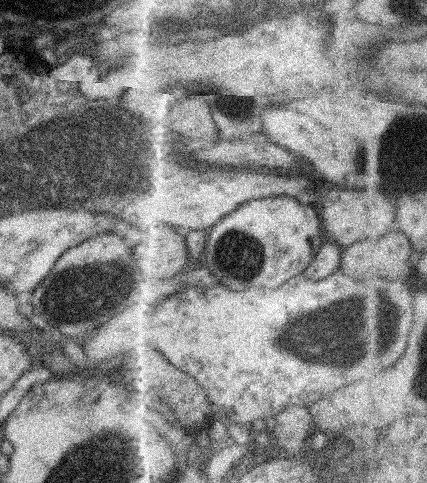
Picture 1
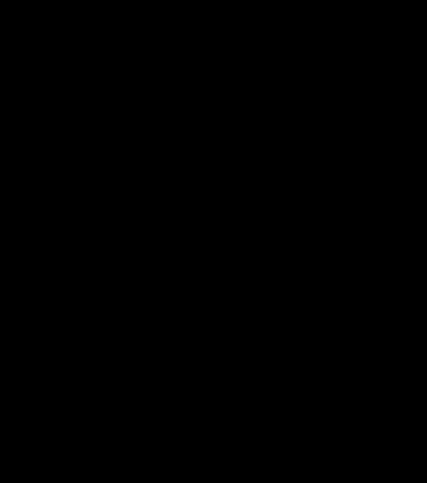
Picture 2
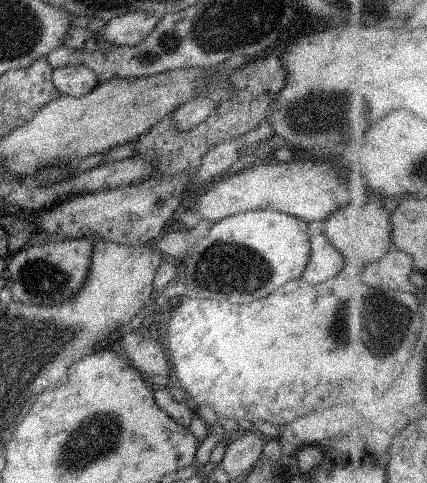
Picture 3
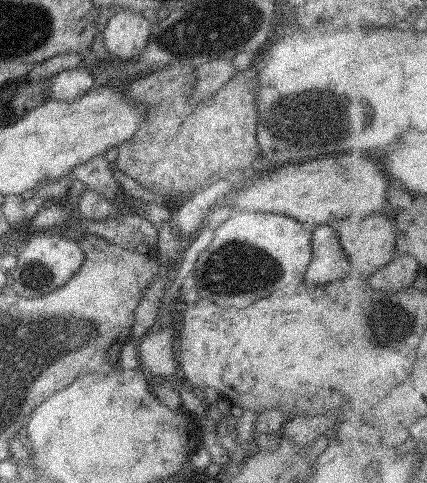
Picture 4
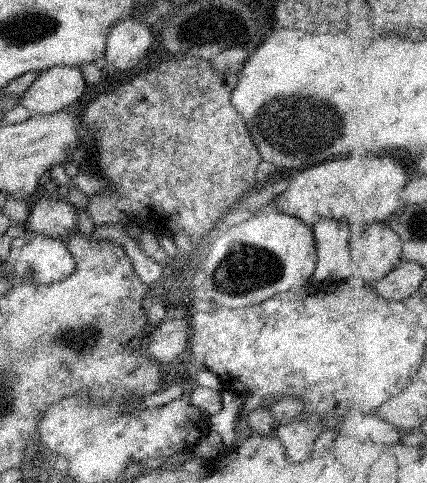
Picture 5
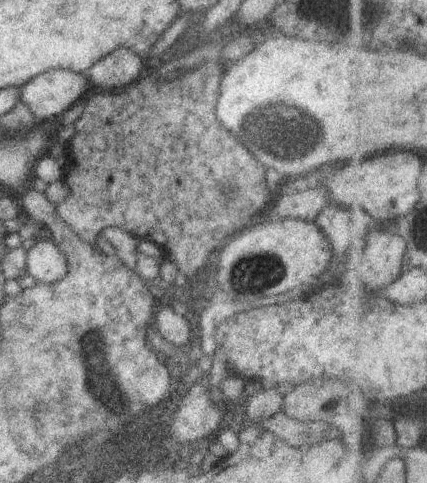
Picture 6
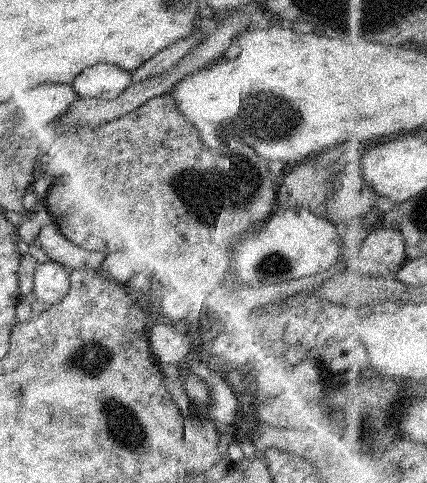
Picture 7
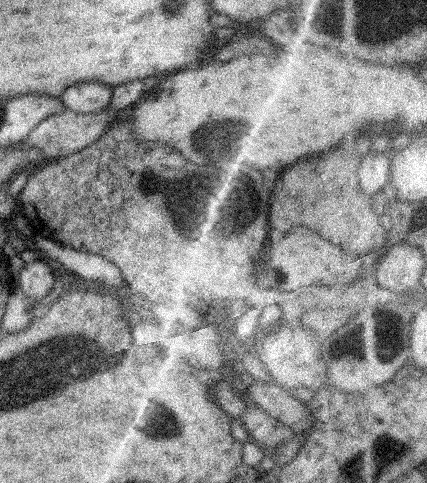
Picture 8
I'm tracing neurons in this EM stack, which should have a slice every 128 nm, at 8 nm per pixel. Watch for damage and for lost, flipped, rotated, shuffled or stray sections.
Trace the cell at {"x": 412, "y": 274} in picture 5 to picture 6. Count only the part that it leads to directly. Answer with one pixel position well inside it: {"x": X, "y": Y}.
{"x": 415, "y": 286}

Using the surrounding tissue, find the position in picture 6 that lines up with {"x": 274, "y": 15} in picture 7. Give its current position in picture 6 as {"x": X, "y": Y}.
{"x": 275, "y": 29}

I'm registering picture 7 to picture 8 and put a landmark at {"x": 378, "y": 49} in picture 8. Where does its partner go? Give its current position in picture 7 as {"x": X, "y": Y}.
{"x": 383, "y": 38}

